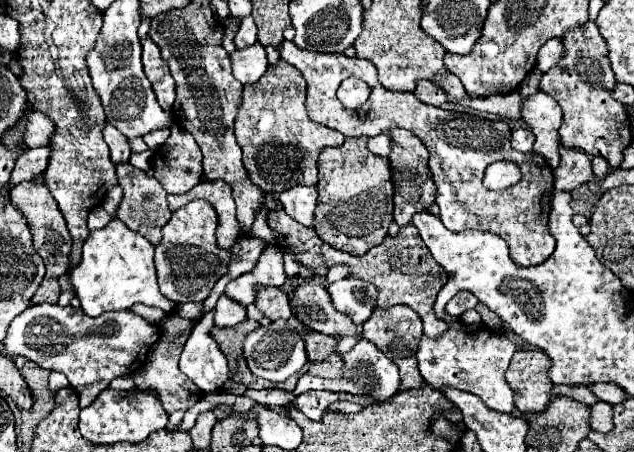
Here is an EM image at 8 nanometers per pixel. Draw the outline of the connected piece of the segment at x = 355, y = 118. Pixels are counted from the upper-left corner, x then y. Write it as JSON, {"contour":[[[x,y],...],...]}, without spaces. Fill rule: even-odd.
{"contour":[[[291,40],[281,42],[281,58],[295,66],[307,82],[307,114],[313,122],[335,128],[347,138],[355,136],[377,136],[389,128],[405,128],[423,140],[431,160],[429,170],[433,174],[437,194],[435,204],[439,206],[441,222],[451,232],[463,230],[485,230],[501,236],[511,250],[513,262],[519,266],[537,266],[555,248],[555,238],[549,232],[549,200],[555,192],[553,170],[545,158],[539,154],[521,154],[511,146],[511,128],[507,122],[481,120],[463,112],[449,112],[435,106],[423,104],[411,92],[389,92],[377,82],[377,70],[369,60],[347,58],[343,54],[323,54],[297,48]],[[349,76],[357,76],[369,84],[369,100],[357,108],[357,112],[345,110],[337,100],[336,92],[341,82]],[[509,160],[519,164],[523,178],[505,190],[487,190],[483,182],[483,172],[491,162]]]}

